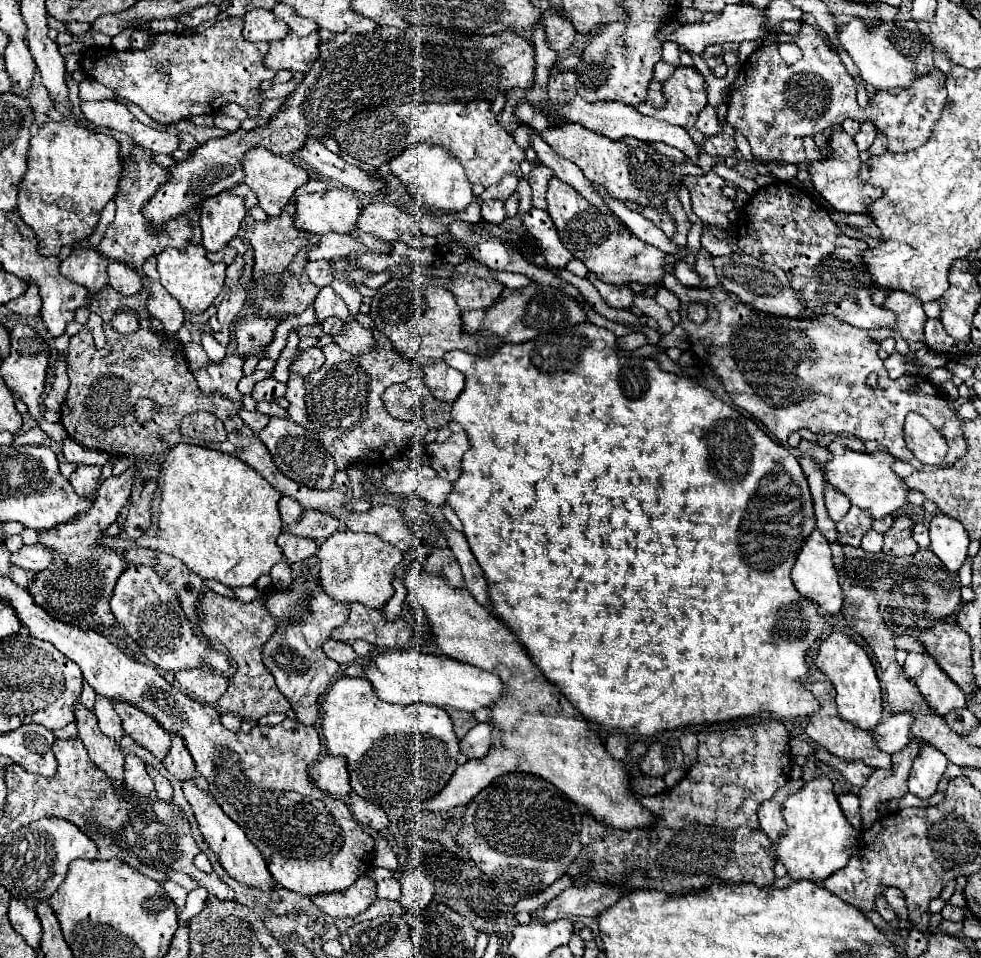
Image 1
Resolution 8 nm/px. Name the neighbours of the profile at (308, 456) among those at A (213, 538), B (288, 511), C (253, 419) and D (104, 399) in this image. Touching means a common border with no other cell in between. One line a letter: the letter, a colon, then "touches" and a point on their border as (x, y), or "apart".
A: apart
B: apart
C: touches (265, 425)
D: touches (283, 473)

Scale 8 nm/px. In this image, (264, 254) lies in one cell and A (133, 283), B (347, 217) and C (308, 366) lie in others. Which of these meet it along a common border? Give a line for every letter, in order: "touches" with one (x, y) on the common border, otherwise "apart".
A: apart
B: touches (296, 224)
C: apart

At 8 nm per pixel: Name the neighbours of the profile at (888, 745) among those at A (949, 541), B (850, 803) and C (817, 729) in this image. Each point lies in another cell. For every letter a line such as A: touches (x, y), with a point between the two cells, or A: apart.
A: apart
B: apart
C: touches (878, 744)

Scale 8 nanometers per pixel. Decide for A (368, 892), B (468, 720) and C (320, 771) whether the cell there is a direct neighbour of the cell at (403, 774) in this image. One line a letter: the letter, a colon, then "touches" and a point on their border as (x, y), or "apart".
A: apart
B: touches (453, 724)
C: touches (346, 767)

